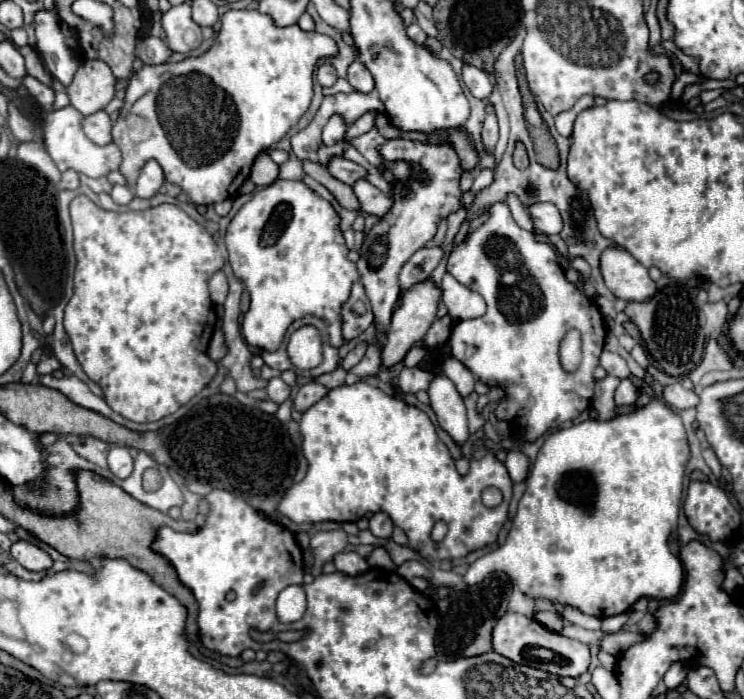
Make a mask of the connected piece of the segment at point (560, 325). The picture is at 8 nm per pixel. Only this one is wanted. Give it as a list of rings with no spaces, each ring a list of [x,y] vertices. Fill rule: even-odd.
[[[503,202],[493,204],[485,216],[485,222],[469,232],[469,238],[461,246],[451,250],[447,262],[447,272],[451,272],[463,286],[479,292],[487,302],[487,312],[481,318],[461,320],[455,324],[451,332],[451,354],[481,382],[489,384],[489,387],[501,386],[507,392],[507,398],[495,408],[497,418],[503,418],[519,428],[523,438],[535,440],[547,430],[577,418],[583,410],[589,408],[595,384],[593,370],[599,364],[607,330],[597,304],[583,296],[583,292],[579,292],[571,282],[567,282],[551,244],[535,242],[531,232],[519,228],[511,216],[509,206]],[[521,272],[527,272],[527,278],[521,278]],[[567,330],[579,330],[583,344],[583,358],[575,372],[563,370],[559,360],[559,346]]]

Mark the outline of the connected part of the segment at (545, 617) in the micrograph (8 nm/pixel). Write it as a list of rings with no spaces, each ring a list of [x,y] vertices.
[[[535,612],[535,620],[555,632],[561,632],[563,628],[563,618],[557,612]]]

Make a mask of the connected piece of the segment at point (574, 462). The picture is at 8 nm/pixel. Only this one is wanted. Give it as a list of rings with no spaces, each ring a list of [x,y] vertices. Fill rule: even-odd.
[[[651,400],[649,404],[645,404],[643,408],[631,412],[631,414],[619,414],[613,420],[607,422],[599,422],[599,420],[585,420],[581,424],[575,424],[571,428],[563,428],[553,432],[545,444],[541,446],[535,464],[531,468],[531,474],[527,478],[527,490],[523,494],[523,498],[519,500],[519,508],[517,508],[517,522],[513,518],[513,528],[507,534],[507,540],[503,546],[499,546],[493,552],[487,552],[485,556],[481,556],[475,564],[469,566],[467,574],[463,576],[463,582],[472,586],[481,582],[489,572],[501,570],[505,574],[509,574],[513,578],[513,582],[517,584],[517,588],[529,596],[529,598],[543,598],[543,600],[551,600],[557,602],[559,606],[571,606],[577,608],[585,614],[593,614],[597,618],[607,618],[613,614],[621,614],[625,610],[629,610],[639,598],[647,596],[647,598],[657,598],[657,600],[671,600],[675,596],[679,596],[681,588],[683,588],[683,564],[677,556],[673,556],[669,552],[669,544],[667,538],[669,534],[677,528],[677,516],[679,516],[679,506],[681,506],[681,482],[683,482],[683,472],[685,472],[685,464],[689,460],[689,448],[687,448],[687,440],[685,440],[685,428],[681,424],[681,418],[677,412],[673,412],[667,404],[659,402],[659,400]],[[565,496],[579,496],[579,504],[569,502]]]

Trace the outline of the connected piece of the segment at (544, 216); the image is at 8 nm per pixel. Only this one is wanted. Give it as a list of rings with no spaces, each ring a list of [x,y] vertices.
[[[533,204],[529,212],[537,230],[545,234],[559,234],[563,230],[563,218],[555,204]]]

